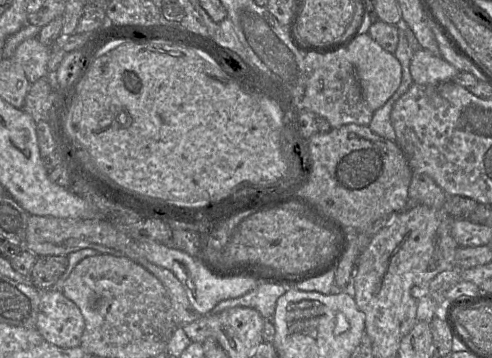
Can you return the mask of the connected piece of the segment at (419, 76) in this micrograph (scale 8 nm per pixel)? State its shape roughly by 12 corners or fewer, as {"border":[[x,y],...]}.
{"border":[[421,48],[413,53],[413,83],[452,81],[459,70]]}

